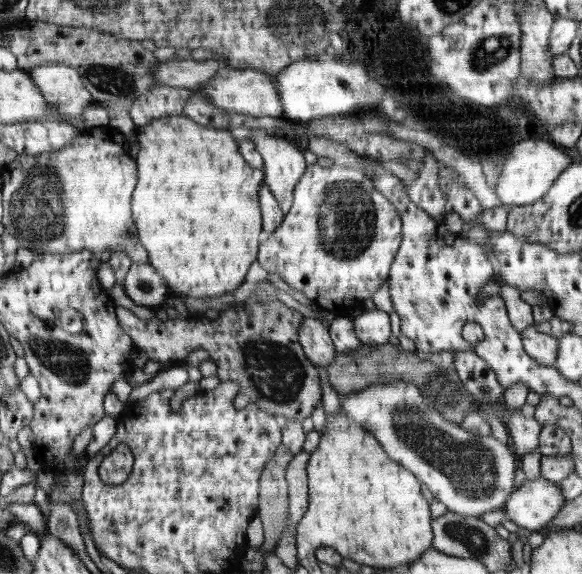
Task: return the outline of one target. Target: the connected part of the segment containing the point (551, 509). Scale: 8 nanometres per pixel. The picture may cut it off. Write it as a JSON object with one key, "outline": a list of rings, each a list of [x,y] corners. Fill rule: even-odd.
{"outline":[[[544,479],[526,480],[508,497],[501,510],[517,527],[539,531],[561,512],[565,505],[561,486],[556,481]]]}

